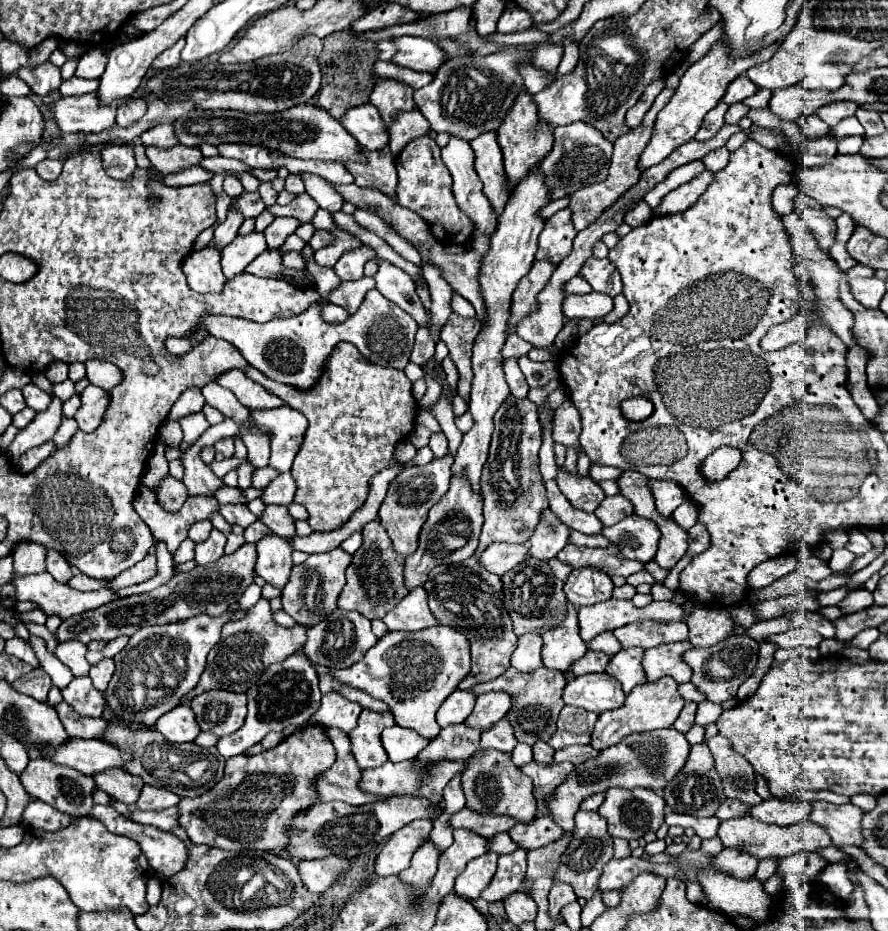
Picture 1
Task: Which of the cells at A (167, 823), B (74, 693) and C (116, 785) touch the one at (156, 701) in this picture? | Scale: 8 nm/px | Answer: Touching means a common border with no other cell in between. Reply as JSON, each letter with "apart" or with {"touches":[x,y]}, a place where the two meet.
{"A":"apart","B":{"touches":[104,697]},"C":"apart"}

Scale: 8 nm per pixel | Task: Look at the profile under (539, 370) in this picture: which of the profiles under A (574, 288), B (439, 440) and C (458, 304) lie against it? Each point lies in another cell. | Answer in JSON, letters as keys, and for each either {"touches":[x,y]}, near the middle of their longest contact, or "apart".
{"A":"apart","B":"apart","C":"apart"}

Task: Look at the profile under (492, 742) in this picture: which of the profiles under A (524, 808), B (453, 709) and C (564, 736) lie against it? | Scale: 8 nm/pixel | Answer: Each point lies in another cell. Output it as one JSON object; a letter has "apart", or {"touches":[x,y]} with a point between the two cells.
{"A":{"touches":[496,749]},"B":"apart","C":"apart"}

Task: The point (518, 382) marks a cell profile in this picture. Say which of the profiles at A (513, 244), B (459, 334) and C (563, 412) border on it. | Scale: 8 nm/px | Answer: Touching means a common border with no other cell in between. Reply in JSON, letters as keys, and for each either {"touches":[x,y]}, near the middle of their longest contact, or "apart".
{"A":{"touches":[505,377]},"B":"apart","C":"apart"}

